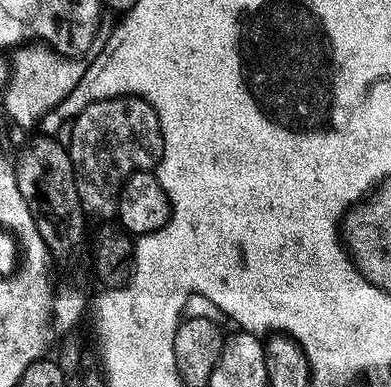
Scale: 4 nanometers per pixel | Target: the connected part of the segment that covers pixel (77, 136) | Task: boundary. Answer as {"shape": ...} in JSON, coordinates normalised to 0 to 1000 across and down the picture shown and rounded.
{"shape":[[[292,248],[281,258],[243,256],[235,274],[225,274],[202,300],[189,302],[176,323],[176,341],[174,390],[179,413],[189,421],[194,491],[205,501],[210,545],[230,563],[289,561],[299,550],[302,509],[312,504],[322,463],[350,444],[402,437],[404,419],[414,411],[414,328],[404,297],[394,276],[355,248]]]}

